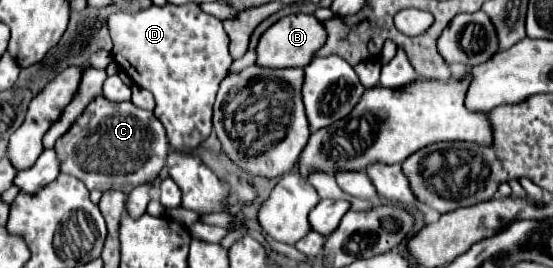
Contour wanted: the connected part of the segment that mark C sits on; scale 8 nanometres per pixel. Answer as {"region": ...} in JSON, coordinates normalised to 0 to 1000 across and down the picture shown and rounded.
{"region":[[[179,358],[157,388],[157,410],[150,410],[150,425],[136,448],[136,470],[128,470],[128,485],[121,485],[121,500],[114,500],[107,530],[99,530],[99,567],[107,590],[110,649],[143,664],[146,679],[154,679],[157,709],[222,709],[222,724],[233,724],[241,701],[277,687],[284,672],[295,612],[302,604],[306,522],[295,463],[288,455],[288,440],[280,440],[277,418],[255,410],[237,381],[201,381],[190,358]]]}

